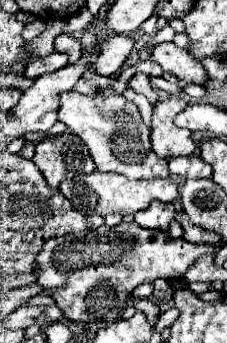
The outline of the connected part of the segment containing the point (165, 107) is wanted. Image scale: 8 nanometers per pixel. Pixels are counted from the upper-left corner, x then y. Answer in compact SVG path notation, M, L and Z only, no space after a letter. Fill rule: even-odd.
M171 97L159 101L153 107L153 131L151 131L151 145L157 157L169 159L179 155L193 155L197 151L197 141L189 129L179 129L173 119L175 115L189 105L187 97Z

